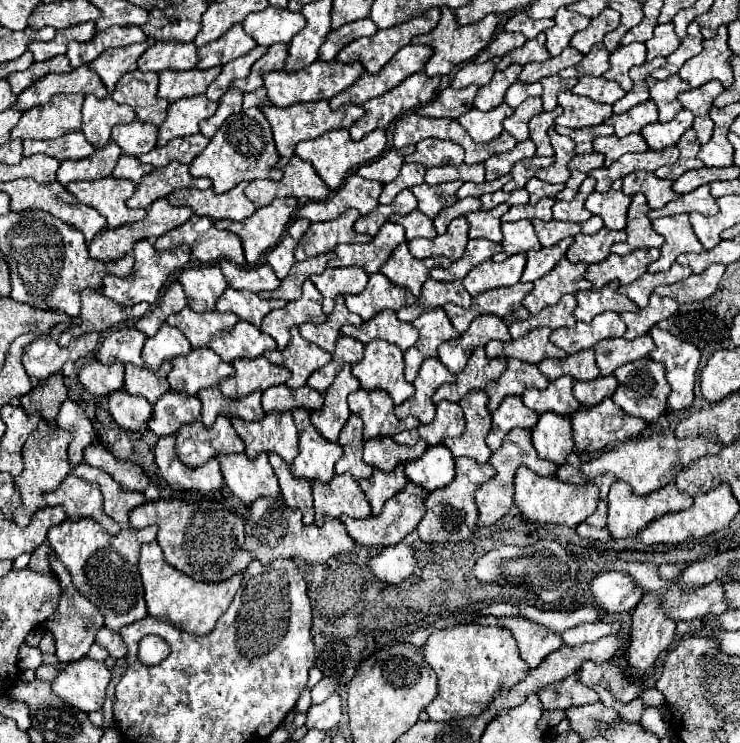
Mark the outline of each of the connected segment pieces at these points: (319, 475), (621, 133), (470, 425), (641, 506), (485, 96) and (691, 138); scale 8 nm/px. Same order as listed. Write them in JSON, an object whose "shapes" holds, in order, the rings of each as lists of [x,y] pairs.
{"shapes":[[[[294,409],[294,423],[300,431],[300,453],[292,463],[292,475],[308,481],[328,483],[334,477],[334,465],[342,457],[338,443],[326,441],[310,423],[310,411]]],[[[646,101],[622,115],[612,115],[606,123],[614,125],[618,137],[626,137],[628,133],[640,133],[646,125],[658,123],[658,107],[654,105],[654,101]]],[[[470,391],[458,401],[458,405],[466,417],[466,431],[462,437],[446,439],[442,443],[452,451],[454,459],[470,457],[478,463],[488,463],[492,451],[486,445],[486,435],[492,429],[492,417],[486,391]]],[[[614,481],[610,495],[608,495],[608,531],[614,539],[626,539],[638,535],[644,527],[648,527],[656,517],[662,517],[666,513],[678,513],[684,509],[690,509],[692,497],[678,491],[676,485],[666,485],[664,489],[658,489],[650,495],[638,497],[630,491],[630,485],[624,485],[622,481]]],[[[510,65],[506,71],[496,71],[492,81],[486,87],[480,87],[474,107],[478,107],[480,111],[490,111],[496,105],[502,105],[508,87],[518,79],[520,71],[522,71],[520,65]]],[[[688,129],[680,141],[676,143],[678,149],[680,149],[680,157],[674,165],[670,167],[660,167],[654,171],[656,177],[660,179],[672,179],[676,181],[682,173],[690,171],[690,169],[700,169],[704,167],[704,163],[698,159],[698,151],[700,151],[700,145],[698,145],[698,139],[696,139],[696,131],[694,129]]]]}

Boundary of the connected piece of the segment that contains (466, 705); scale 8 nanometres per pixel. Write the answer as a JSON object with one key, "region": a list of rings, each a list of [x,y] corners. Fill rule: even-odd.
{"region":[[[480,623],[456,625],[452,629],[432,633],[422,647],[422,653],[438,675],[438,695],[426,707],[428,717],[434,721],[476,717],[498,693],[508,693],[508,689],[526,679],[530,671],[526,661],[522,661],[516,641],[508,629],[486,627]]]}

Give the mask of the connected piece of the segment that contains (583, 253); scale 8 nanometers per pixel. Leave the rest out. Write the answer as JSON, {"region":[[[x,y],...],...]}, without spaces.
{"region":[[[600,229],[594,235],[576,235],[574,243],[566,251],[566,257],[574,263],[584,261],[584,263],[600,263],[610,255],[610,247],[614,243],[626,241],[624,231],[610,231],[610,229]]]}

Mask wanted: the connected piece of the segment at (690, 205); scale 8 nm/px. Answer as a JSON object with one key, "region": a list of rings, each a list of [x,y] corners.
{"region":[[[702,185],[686,195],[680,195],[676,201],[670,201],[666,207],[658,209],[658,211],[650,211],[648,219],[654,221],[658,217],[668,217],[668,215],[678,215],[678,213],[692,213],[698,211],[702,215],[714,215],[718,213],[718,205],[716,199],[710,195],[710,187]]]}

